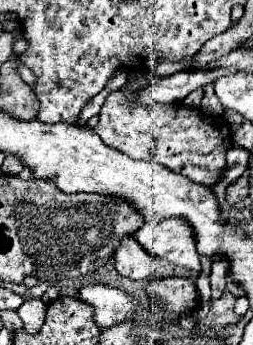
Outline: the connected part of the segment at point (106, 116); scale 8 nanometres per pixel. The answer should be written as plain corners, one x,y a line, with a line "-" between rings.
117,90
107,96
93,132
109,148
121,150
135,160
155,160
205,186
213,186
219,180
225,168
225,152
231,146
231,128
227,120
207,116
199,108
189,108
183,102
141,106
137,104
135,90

